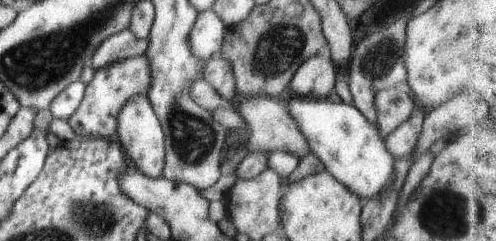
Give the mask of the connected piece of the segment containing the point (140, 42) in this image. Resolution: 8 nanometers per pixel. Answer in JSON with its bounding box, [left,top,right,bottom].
[91,29,149,72]

